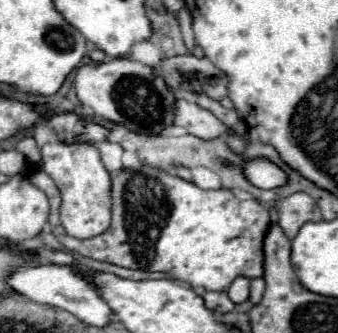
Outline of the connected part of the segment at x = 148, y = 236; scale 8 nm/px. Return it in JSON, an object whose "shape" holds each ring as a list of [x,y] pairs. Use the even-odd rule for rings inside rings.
{"shape":[[[23,138],[17,144],[17,150],[25,154],[29,164],[33,166],[29,180],[39,186],[51,202],[49,224],[65,250],[123,268],[165,272],[175,280],[183,280],[191,286],[217,292],[227,290],[239,276],[263,276],[263,240],[271,226],[271,220],[269,212],[263,208],[265,204],[255,200],[249,192],[239,190],[237,194],[222,186],[199,188],[193,182],[171,176],[153,166],[145,166],[139,172],[119,172],[111,180],[113,220],[109,230],[95,238],[79,240],[65,234],[59,222],[61,198],[55,182],[45,172],[35,168],[37,164],[41,164],[35,140]]]}

